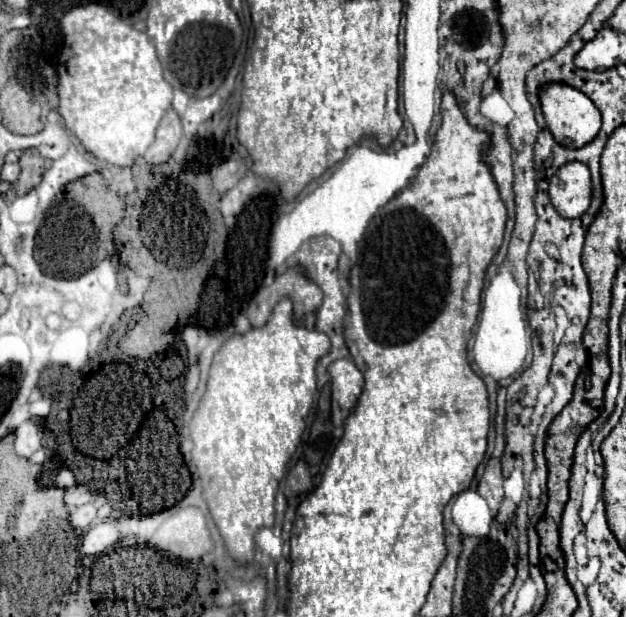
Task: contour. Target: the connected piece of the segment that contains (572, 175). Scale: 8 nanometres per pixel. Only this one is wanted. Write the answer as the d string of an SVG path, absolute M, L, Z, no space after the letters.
M580 161L562 165L550 179L548 193L558 215L568 219L580 217L588 209L592 197L592 181L588 167Z

